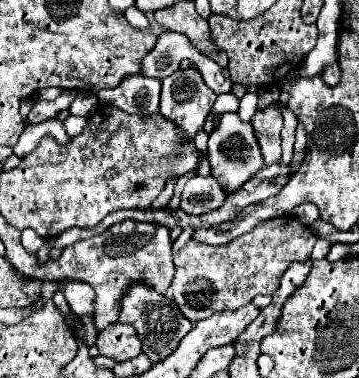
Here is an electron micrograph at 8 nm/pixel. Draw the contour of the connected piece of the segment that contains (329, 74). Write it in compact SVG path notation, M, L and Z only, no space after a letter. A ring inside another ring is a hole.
M335 62L335 64L329 64L327 68L321 70L319 76L323 78L323 82L325 82L327 86L335 86L335 84L339 82L339 78L341 78L341 68L339 68L337 62Z

